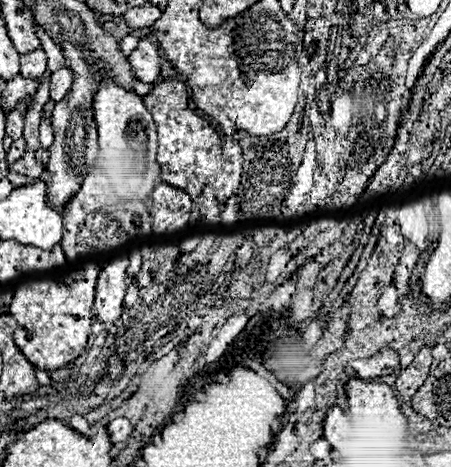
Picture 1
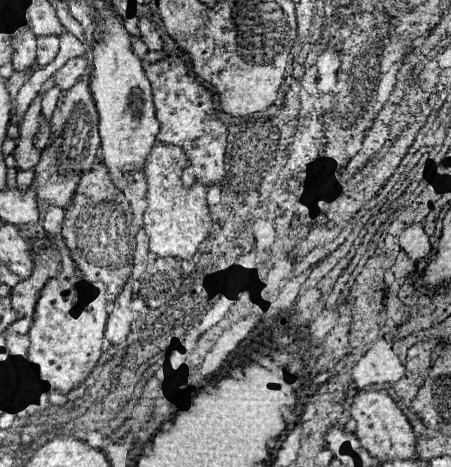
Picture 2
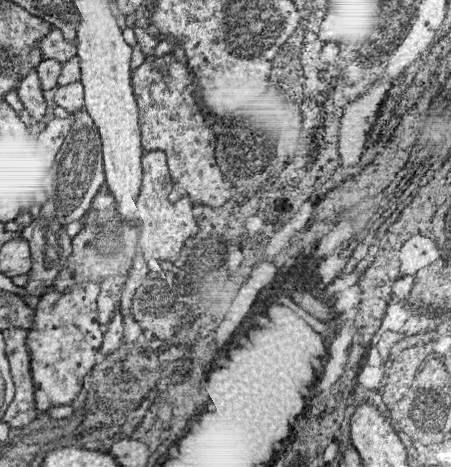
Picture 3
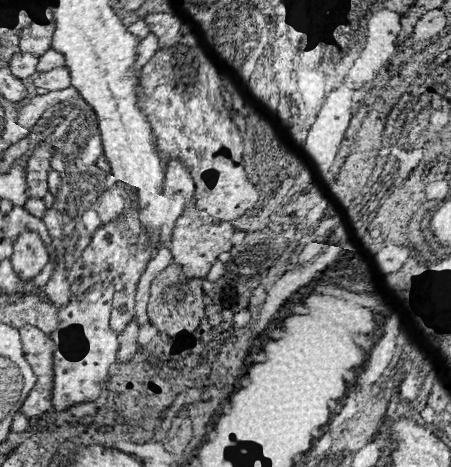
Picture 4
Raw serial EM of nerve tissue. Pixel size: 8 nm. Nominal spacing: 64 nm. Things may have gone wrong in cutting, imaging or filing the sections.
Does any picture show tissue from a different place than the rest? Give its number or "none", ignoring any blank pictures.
none

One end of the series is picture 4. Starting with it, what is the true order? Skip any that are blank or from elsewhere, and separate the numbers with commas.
4, 3, 2, 1

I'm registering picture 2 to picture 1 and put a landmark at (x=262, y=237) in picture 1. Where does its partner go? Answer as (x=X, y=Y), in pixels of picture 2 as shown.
(x=259, y=258)

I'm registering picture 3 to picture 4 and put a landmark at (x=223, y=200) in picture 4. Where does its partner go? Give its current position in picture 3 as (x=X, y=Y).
(x=203, y=190)

